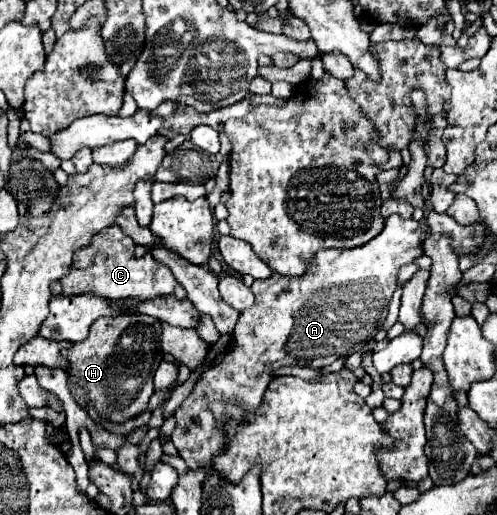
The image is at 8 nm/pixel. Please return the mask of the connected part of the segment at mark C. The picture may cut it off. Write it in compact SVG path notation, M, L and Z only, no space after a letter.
M107 226L91 238L91 244L79 248L73 256L73 264L67 276L61 278L63 294L95 294L107 300L121 300L135 296L141 300L147 298L165 298L173 296L177 280L173 272L155 262L151 254L143 258L133 258L133 240L121 232L119 226Z

